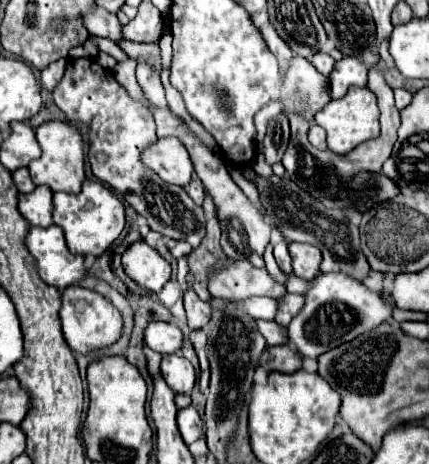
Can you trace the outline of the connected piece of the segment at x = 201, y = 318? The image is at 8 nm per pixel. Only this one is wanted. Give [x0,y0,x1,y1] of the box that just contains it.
[184,275,210,331]

